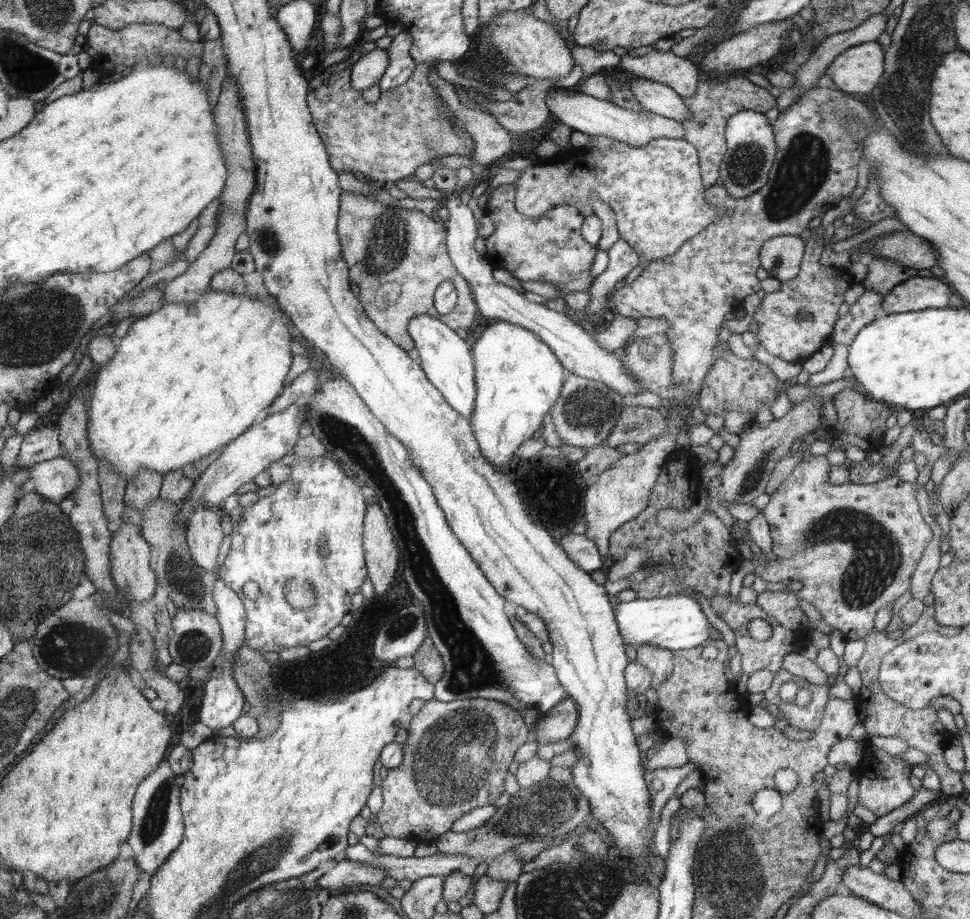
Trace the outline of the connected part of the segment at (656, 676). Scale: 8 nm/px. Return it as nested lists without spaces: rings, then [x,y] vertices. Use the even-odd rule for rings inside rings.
[[[652,645],[639,646],[636,650],[637,662],[653,671],[651,688],[658,690],[675,668],[674,652]]]

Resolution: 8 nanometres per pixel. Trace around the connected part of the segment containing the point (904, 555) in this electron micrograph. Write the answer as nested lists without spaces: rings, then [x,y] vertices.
[[[824,455],[812,456],[808,461],[802,460],[780,484],[780,487],[773,494],[770,494],[770,500],[768,505],[762,510],[762,514],[764,514],[771,530],[773,542],[771,554],[774,554],[775,557],[768,559],[767,563],[763,566],[758,565],[753,574],[766,581],[766,583],[775,582],[787,586],[792,582],[801,582],[804,586],[797,592],[797,598],[806,600],[806,602],[815,606],[826,623],[834,629],[840,630],[846,640],[856,640],[857,638],[863,638],[875,628],[875,618],[877,618],[877,612],[881,608],[884,608],[887,604],[893,604],[909,589],[911,577],[916,570],[919,560],[922,558],[924,549],[934,540],[932,538],[934,534],[932,534],[930,526],[926,524],[924,516],[920,514],[920,508],[918,508],[918,502],[916,502],[916,486],[920,485],[921,488],[924,488],[924,486],[930,486],[931,484],[931,466],[924,466],[919,471],[919,477],[916,482],[904,482],[897,476],[892,475],[890,478],[871,484],[855,484],[851,482],[846,484],[830,484],[828,482],[828,475],[831,468],[832,465],[830,465]]]

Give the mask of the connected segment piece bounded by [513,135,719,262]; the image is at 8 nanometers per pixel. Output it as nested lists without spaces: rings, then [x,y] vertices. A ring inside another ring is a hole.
[[[589,135],[590,144],[581,149],[560,151],[541,163],[523,167],[518,180],[513,183],[516,190],[516,209],[530,218],[540,218],[557,206],[589,203],[591,194],[605,202],[616,214],[616,226],[620,238],[625,240],[644,262],[672,256],[692,237],[708,228],[717,218],[719,210],[707,201],[708,187],[703,182],[697,147],[676,139],[655,138],[647,145],[636,148],[626,141],[609,136]]]

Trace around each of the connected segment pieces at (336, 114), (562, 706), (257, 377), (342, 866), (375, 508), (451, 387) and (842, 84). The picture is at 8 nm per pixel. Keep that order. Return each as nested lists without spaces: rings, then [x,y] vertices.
[[[418,64],[411,77],[396,89],[381,94],[376,102],[366,102],[363,95],[351,85],[351,67],[334,72],[324,79],[322,75],[313,76],[308,90],[308,106],[312,109],[312,122],[326,143],[328,154],[331,155],[332,166],[337,172],[350,172],[357,179],[371,178],[377,184],[414,178],[418,166],[430,162],[432,157],[450,155],[467,155],[473,152],[473,140],[461,128],[453,110],[443,110],[438,90],[429,81],[426,64]]]
[[[570,696],[566,697],[546,717],[533,726],[533,738],[540,745],[562,742],[571,735],[578,722],[578,707]]]
[[[208,290],[199,301],[192,303],[170,303],[154,310],[146,317],[136,319],[129,327],[128,333],[117,340],[116,355],[110,362],[103,365],[102,370],[96,376],[94,382],[94,394],[90,398],[90,417],[87,420],[88,435],[91,440],[91,453],[97,460],[107,462],[114,472],[121,472],[122,476],[132,478],[140,469],[149,468],[158,474],[168,474],[175,470],[181,470],[183,466],[190,465],[194,461],[215,453],[244,434],[258,421],[264,410],[268,409],[278,398],[280,390],[284,388],[286,372],[292,364],[292,350],[290,350],[290,322],[288,316],[284,316],[283,308],[280,308],[274,296],[270,294],[266,298],[257,296],[234,295],[232,292],[220,292]]]
[[[343,859],[337,861],[330,871],[320,876],[314,884],[316,889],[328,888],[334,893],[344,886],[360,886],[360,884],[380,884],[387,877],[383,868],[366,866],[361,862]]]
[[[379,504],[368,505],[365,516],[364,545],[367,551],[367,577],[374,583],[377,594],[384,594],[394,582],[401,554],[398,554],[399,547],[395,542],[394,535],[391,533],[387,515],[384,514]]]
[[[422,314],[422,316],[412,318],[409,332],[411,332],[412,340],[415,341],[415,348],[418,350],[420,367],[426,372],[427,377],[461,415],[464,415],[466,418],[472,417],[477,396],[474,350],[470,350],[470,345],[462,340],[451,327],[446,326],[439,319],[432,318],[429,314]]]
[[[878,41],[846,49],[825,70],[833,89],[845,94],[870,94],[885,69],[885,51]]]

